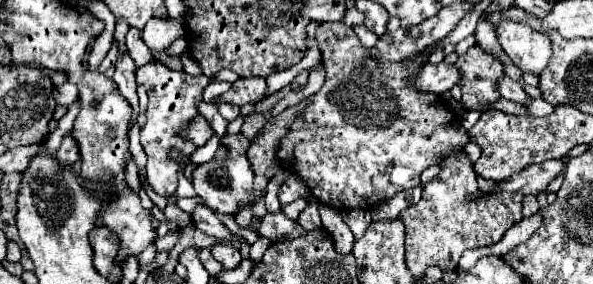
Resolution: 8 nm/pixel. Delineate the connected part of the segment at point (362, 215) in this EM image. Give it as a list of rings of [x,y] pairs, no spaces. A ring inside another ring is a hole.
[[[366,209],[344,210],[341,215],[354,234],[355,241],[365,234],[367,227],[372,222],[370,211]]]

